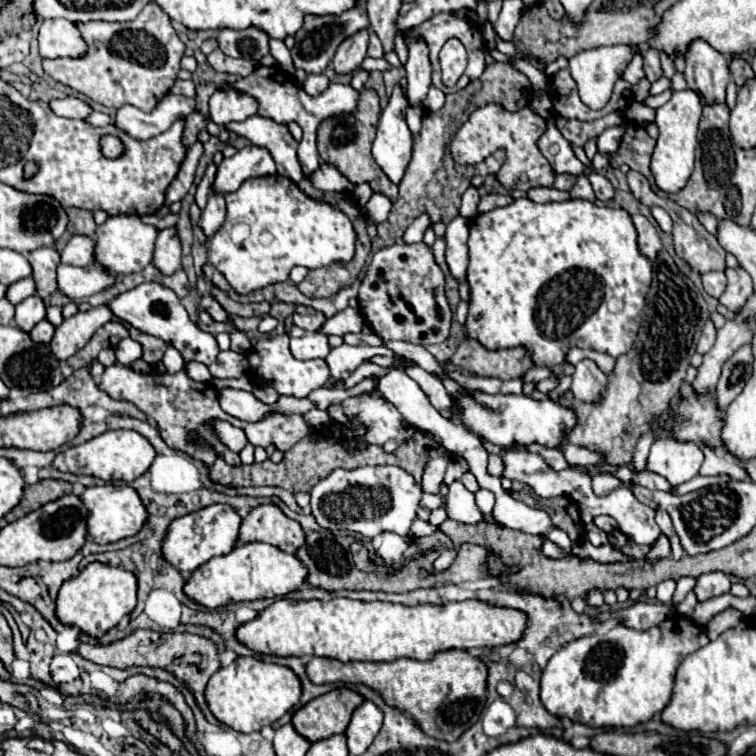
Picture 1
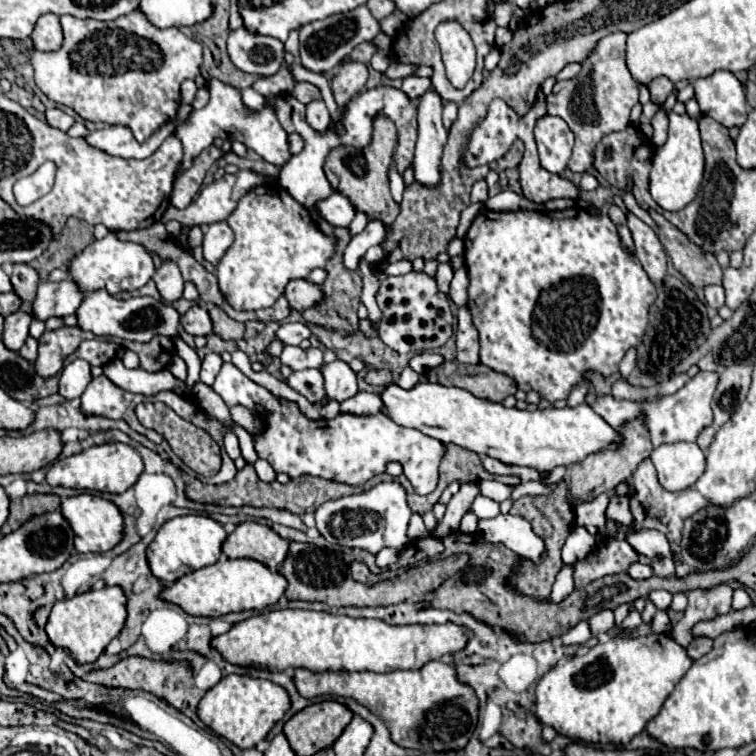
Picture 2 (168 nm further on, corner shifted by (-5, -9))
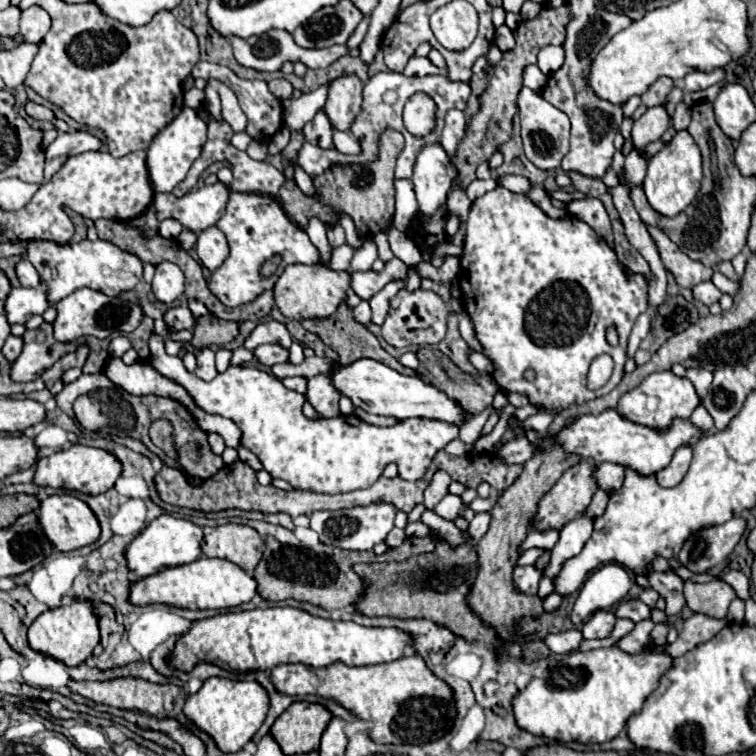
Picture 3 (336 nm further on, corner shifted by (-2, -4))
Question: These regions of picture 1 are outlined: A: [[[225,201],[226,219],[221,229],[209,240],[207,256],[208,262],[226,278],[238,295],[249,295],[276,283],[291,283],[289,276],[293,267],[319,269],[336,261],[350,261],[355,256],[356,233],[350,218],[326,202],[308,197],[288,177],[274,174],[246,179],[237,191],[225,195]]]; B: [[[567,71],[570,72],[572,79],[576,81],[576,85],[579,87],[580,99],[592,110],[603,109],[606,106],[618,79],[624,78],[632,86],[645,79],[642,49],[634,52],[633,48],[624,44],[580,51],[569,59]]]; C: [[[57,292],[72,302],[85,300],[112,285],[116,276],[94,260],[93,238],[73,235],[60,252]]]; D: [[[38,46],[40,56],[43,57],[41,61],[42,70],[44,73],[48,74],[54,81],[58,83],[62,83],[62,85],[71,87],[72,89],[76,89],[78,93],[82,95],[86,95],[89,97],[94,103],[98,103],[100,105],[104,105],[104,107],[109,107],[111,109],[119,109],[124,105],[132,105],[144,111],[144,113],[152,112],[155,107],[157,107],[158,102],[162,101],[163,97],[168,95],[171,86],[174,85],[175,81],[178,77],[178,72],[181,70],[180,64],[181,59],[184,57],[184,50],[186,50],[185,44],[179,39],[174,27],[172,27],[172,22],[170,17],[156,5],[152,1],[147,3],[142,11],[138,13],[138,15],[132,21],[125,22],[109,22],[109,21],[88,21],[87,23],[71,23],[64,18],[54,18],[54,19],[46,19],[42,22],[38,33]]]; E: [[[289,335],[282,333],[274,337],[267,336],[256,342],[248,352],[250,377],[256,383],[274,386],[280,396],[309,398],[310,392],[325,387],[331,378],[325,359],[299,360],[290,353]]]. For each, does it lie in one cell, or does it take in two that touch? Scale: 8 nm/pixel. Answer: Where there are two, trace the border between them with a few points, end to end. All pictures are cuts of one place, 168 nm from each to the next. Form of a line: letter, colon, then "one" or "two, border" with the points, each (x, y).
A: one
B: two, border (635, 52), (621, 74), (622, 77)
C: two, border (94, 262), (84, 266), (61, 264)
D: two, border (74, 23), (85, 44), (85, 50), (78, 56), (43, 58)
E: one

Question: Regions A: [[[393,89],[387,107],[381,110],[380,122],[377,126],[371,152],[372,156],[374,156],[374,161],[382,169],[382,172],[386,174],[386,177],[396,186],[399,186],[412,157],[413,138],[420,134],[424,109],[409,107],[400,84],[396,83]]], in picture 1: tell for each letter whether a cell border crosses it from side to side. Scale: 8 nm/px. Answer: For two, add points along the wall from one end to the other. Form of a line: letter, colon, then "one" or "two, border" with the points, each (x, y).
A: two, border (408, 105), (406, 107), (405, 120), (412, 138)

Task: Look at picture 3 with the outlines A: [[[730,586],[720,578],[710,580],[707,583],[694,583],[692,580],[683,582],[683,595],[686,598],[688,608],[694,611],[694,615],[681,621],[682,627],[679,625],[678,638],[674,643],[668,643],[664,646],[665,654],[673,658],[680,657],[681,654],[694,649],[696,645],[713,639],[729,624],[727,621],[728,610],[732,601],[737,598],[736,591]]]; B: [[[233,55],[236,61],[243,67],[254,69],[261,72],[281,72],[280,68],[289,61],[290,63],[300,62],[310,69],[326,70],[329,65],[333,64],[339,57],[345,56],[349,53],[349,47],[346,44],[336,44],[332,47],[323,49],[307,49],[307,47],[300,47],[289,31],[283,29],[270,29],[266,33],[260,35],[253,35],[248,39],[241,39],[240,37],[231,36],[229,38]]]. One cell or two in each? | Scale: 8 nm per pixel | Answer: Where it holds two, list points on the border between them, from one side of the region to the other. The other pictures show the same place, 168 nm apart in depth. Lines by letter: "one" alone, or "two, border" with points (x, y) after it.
A: two, border (694, 613), (702, 612), (715, 618), (726, 618)
B: one

